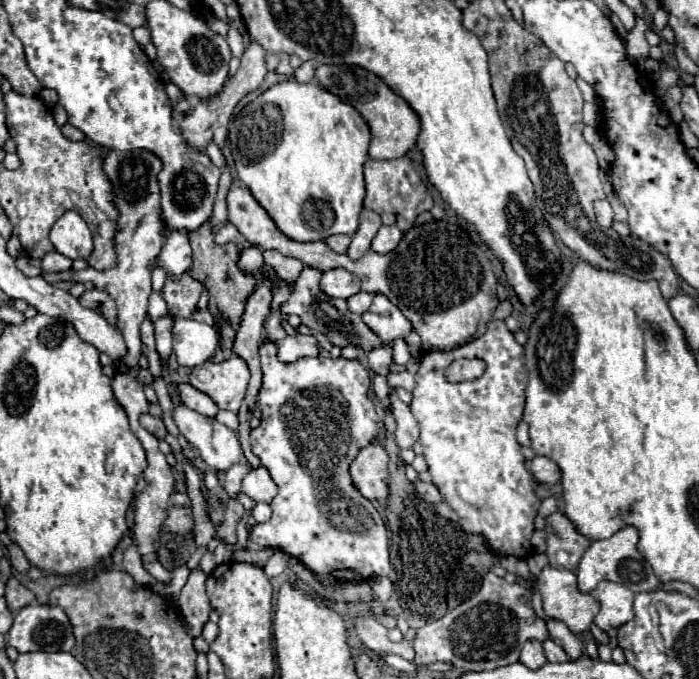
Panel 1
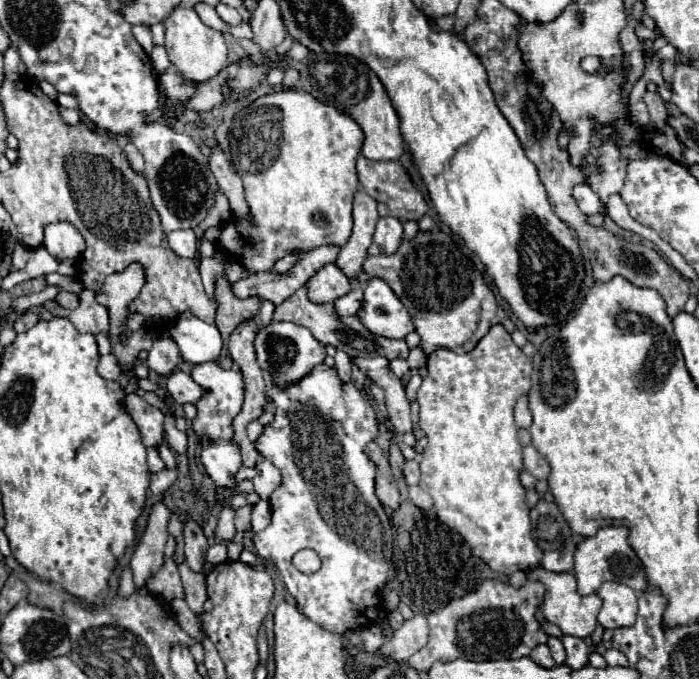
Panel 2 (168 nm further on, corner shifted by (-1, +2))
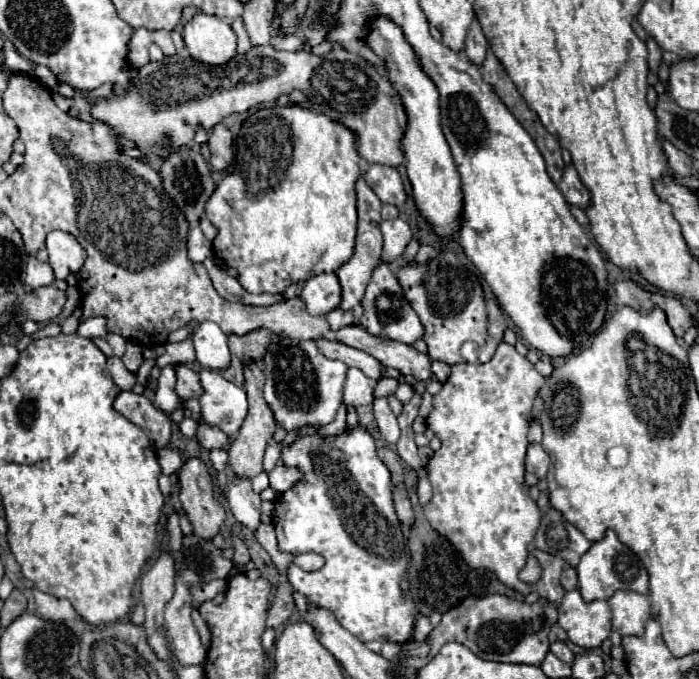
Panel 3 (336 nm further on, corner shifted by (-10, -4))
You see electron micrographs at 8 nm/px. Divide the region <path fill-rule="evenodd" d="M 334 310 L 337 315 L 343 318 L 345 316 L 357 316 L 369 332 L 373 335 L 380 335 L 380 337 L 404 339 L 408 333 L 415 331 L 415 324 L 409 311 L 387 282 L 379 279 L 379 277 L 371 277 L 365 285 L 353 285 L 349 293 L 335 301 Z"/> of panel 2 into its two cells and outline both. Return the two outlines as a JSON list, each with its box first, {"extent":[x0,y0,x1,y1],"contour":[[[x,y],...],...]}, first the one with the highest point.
[{"extent":[356,277,415,339],"contour":[[[371,277],[363,285],[363,288],[364,296],[361,308],[357,311],[356,316],[369,332],[373,333],[373,335],[380,335],[380,337],[404,339],[408,333],[415,331],[415,324],[409,311],[407,311],[405,305],[395,295],[387,282],[379,279],[379,277]]]},{"extent":[334,284,363,318],"contour":[[[355,284],[349,293],[335,301],[334,310],[337,312],[337,315],[343,318],[345,316],[356,316],[357,311],[361,308],[363,296],[363,285]]]}]

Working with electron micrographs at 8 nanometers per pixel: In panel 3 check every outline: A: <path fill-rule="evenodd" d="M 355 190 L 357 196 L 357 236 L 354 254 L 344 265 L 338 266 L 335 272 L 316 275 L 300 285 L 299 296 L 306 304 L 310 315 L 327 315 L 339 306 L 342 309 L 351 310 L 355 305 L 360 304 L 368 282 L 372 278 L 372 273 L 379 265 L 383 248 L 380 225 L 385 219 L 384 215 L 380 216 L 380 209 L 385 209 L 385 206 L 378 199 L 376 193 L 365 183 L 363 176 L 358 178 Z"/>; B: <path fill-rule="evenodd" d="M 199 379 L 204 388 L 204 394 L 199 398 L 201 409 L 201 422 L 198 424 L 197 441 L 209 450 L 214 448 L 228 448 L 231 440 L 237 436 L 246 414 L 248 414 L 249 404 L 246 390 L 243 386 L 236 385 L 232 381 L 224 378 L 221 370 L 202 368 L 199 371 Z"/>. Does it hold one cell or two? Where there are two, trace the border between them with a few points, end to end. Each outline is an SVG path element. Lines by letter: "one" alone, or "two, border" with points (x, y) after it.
A: two, border (335, 271), (341, 287), (340, 305)
B: two, border (200, 422), (219, 428), (231, 439)

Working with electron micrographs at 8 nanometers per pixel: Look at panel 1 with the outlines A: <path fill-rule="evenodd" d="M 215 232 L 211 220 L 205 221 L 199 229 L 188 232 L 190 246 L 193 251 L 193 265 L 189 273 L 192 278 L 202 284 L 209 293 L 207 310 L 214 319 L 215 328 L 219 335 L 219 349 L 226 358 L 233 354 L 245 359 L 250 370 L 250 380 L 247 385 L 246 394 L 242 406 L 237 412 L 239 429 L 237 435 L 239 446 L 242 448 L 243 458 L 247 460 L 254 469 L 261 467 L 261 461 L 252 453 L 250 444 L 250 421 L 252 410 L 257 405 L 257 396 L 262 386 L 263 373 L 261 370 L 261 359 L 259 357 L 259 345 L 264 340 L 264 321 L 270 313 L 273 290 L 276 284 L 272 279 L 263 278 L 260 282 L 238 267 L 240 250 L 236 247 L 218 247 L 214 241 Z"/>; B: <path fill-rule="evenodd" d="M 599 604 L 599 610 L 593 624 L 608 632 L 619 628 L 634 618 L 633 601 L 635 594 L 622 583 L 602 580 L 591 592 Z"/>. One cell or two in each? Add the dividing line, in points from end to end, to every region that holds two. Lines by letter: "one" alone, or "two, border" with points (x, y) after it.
A: two, border (258, 281), (244, 303), (241, 321), (232, 343), (233, 353)
B: one

